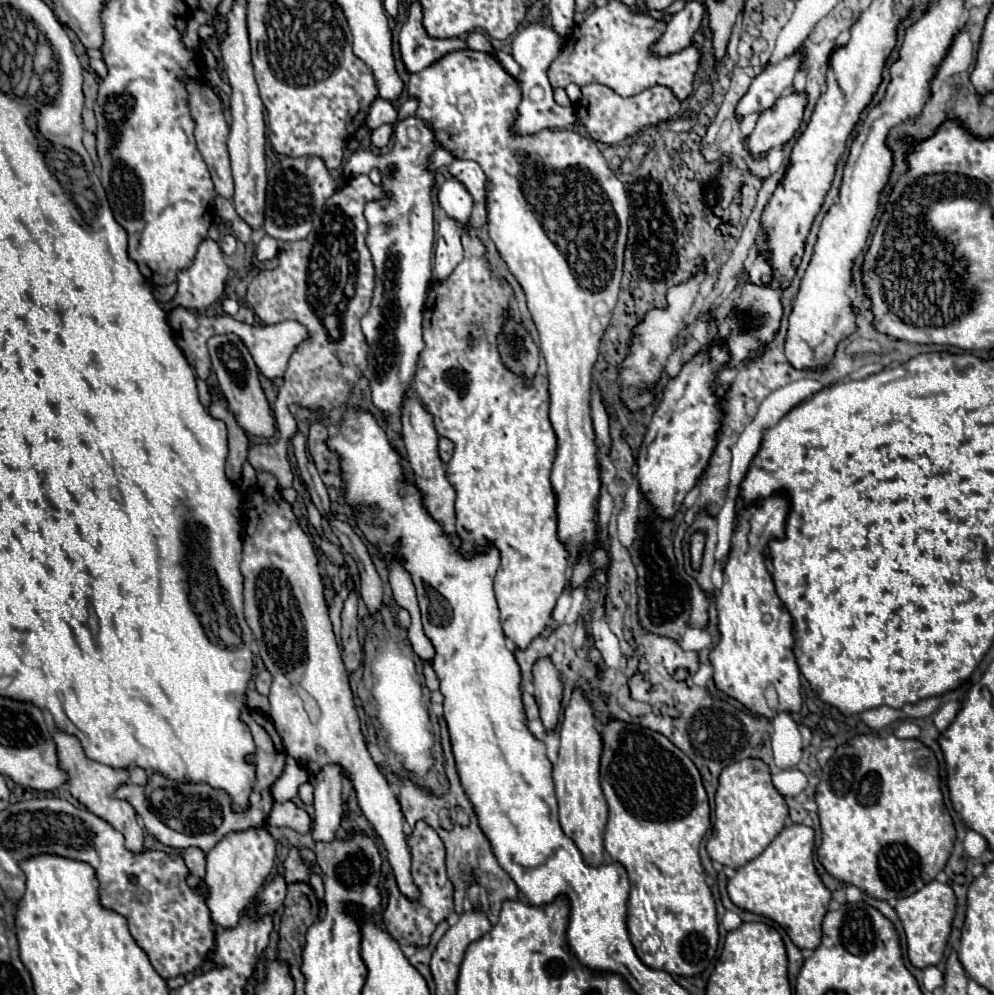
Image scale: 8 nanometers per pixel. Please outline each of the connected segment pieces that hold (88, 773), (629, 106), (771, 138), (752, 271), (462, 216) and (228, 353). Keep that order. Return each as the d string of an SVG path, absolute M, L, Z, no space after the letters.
M53 733L53 741L57 745L57 757L59 757L59 769L63 769L67 773L67 785L69 785L69 793L81 803L85 805L91 813L95 813L97 817L105 819L111 827L115 827L117 831L123 833L125 837L125 847L131 851L131 853L141 853L143 849L143 829L141 825L137 823L137 815L133 811L133 807L127 803L127 801L117 801L113 799L113 791L127 779L127 771L121 769L111 769L107 765L101 765L97 761L91 761L85 757L81 745L79 745L79 739L73 737L73 735L65 735L65 733Z
M591 83L581 87L581 99L575 103L575 111L577 111L579 123L587 129L593 141L613 145L613 143L621 143L625 137L637 135L645 127L655 127L679 115L679 101L663 85L653 85L633 97L621 97L607 85Z
M793 91L787 97L779 97L773 107L765 109L747 141L751 155L759 157L775 145L785 145L799 129L805 107L807 93Z
M757 255L749 265L747 265L747 271L749 271L749 281L751 283L757 283L757 285L769 285L773 281L773 273L771 273L771 267L767 263L767 259L763 255Z
M445 181L439 187L439 205L449 217L465 221L473 209L473 197L461 181Z
M223 333L223 335L213 335L207 341L209 355L211 355L211 365L219 381L219 389L225 395L233 415L237 417L237 423L245 429L247 435L255 437L271 437L275 433L275 419L271 415L269 403L263 395L263 389L259 385L257 377L257 365L245 347L245 343L235 335L235 333Z

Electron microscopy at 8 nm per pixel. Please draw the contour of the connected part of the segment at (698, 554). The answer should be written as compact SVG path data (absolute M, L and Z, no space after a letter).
M695 531L691 535L691 567L695 571L701 569L701 561L703 561L703 551L705 551L705 533L703 531Z

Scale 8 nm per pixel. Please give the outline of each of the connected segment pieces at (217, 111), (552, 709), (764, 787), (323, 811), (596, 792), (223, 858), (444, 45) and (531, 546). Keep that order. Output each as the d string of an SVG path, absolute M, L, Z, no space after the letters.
M189 81L189 107L191 107L191 115L195 119L195 141L197 141L197 147L199 147L201 155L203 155L203 161L207 163L207 167L211 171L211 179L215 183L215 191L221 197L231 199L233 197L233 177L231 177L229 153L227 153L229 125L227 125L227 121L223 117L221 99L205 83L193 83L193 81Z
M541 659L533 667L533 697L539 705L539 715L545 725L547 733L553 733L559 723L561 715L561 697L563 697L563 685L557 677L557 671L551 663L551 659Z
M761 759L737 761L719 775L715 793L715 823L707 841L707 853L713 861L739 869L755 859L783 829L787 803L771 783L769 767Z
M327 763L313 779L315 787L315 821L313 821L313 839L315 841L335 841L341 827L343 799L343 767L337 763Z
M573 691L573 697L561 721L561 747L559 747L559 761L553 767L553 783L563 833L575 841L587 865L599 867L603 865L603 831L607 823L607 803L599 785L601 737L593 727L593 723L595 715L593 709L589 707L589 701L583 697L581 691Z
M249 829L243 833L229 833L207 853L207 897L205 903L211 911L211 921L221 929L239 925L243 913L251 907L255 897L267 883L275 859L275 841L265 829Z
M413 1L409 7L409 19L403 25L399 33L399 47L405 61L405 67L409 73L417 73L439 61L441 57L467 49L467 43L463 39L431 39L425 35L425 29L421 25L423 19L423 7L419 1Z
M469 233L463 235L463 247L465 247L465 257L463 261L457 265L457 269L453 271L453 275L445 281L445 283L431 283L429 287L429 299L427 299L427 309L423 315L423 339L425 339L425 351L421 353L419 359L419 367L417 367L417 375L415 375L415 383L413 389L417 393L417 399L421 401L421 405L431 413L433 423L435 423L435 431L439 437L445 437L449 441L453 441L455 445L455 453L451 457L451 461L447 463L447 479L449 483L455 487L457 491L457 501L455 501L455 515L457 515L457 525L463 531L463 539L461 539L461 547L463 547L463 555L467 559L487 553L491 547L495 547L501 555L501 565L495 577L495 595L497 595L497 603L501 609L501 625L503 633L507 639L513 641L513 645L521 651L525 651L531 641L535 637L539 637L553 613L555 601L557 597L563 593L565 585L567 585L567 569L569 569L569 553L565 551L563 543L557 539L557 513L555 513L555 493L551 489L551 465L553 465L553 457L555 457L555 431L549 423L549 393L547 393L547 379L543 375L537 373L537 379L533 379L533 383L529 383L529 387L525 387L527 383L523 379L517 379L517 375L509 375L509 371L505 371L505 365L501 363L499 355L497 355L497 343L495 343L495 335L497 331L501 331L501 311L509 309L509 297L513 295L511 287L507 283L501 283L499 279L495 279L489 271L489 263L483 259L485 255L485 247L481 245L479 239L471 237Z

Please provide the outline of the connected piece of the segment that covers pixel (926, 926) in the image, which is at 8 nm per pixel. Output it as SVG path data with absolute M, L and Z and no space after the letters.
M931 881L921 891L899 899L895 911L903 923L905 937L907 937L907 957L913 967L925 969L929 965L937 965L943 957L947 937L951 933L951 921L955 915L955 893L949 885Z

